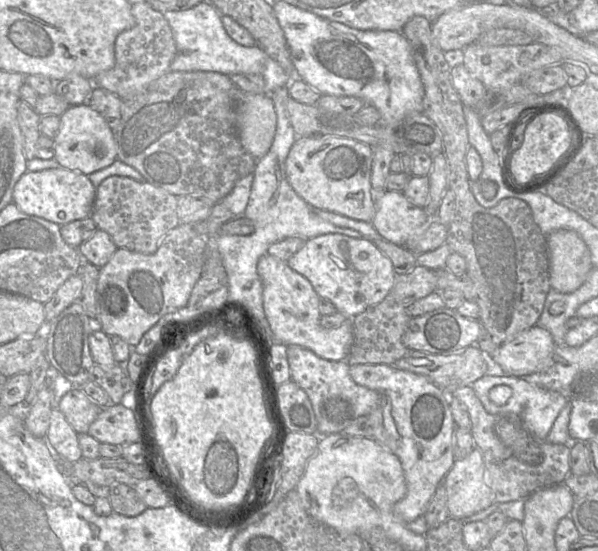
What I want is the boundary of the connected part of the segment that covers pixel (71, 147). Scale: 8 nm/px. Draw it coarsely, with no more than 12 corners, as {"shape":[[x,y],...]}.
{"shape":[[88,103],[60,116],[60,166],[87,176],[117,159],[112,129]]}

